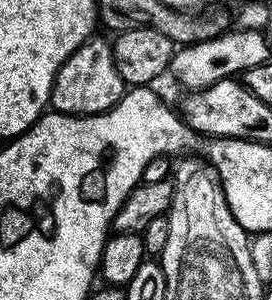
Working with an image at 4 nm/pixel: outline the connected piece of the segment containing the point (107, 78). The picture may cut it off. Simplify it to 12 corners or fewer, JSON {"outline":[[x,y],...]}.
{"outline":[[92,36],[57,72],[52,111],[104,114],[124,96],[110,41]]}

